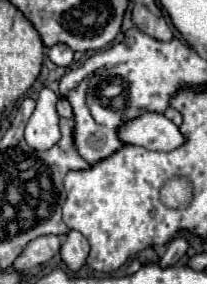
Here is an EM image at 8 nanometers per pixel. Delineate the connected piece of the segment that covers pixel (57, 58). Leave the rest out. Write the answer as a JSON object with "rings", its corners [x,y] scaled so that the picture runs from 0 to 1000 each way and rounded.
{"rings":[[[256,158],[227,194],[285,236],[333,236],[353,222],[353,180],[324,158]]]}

